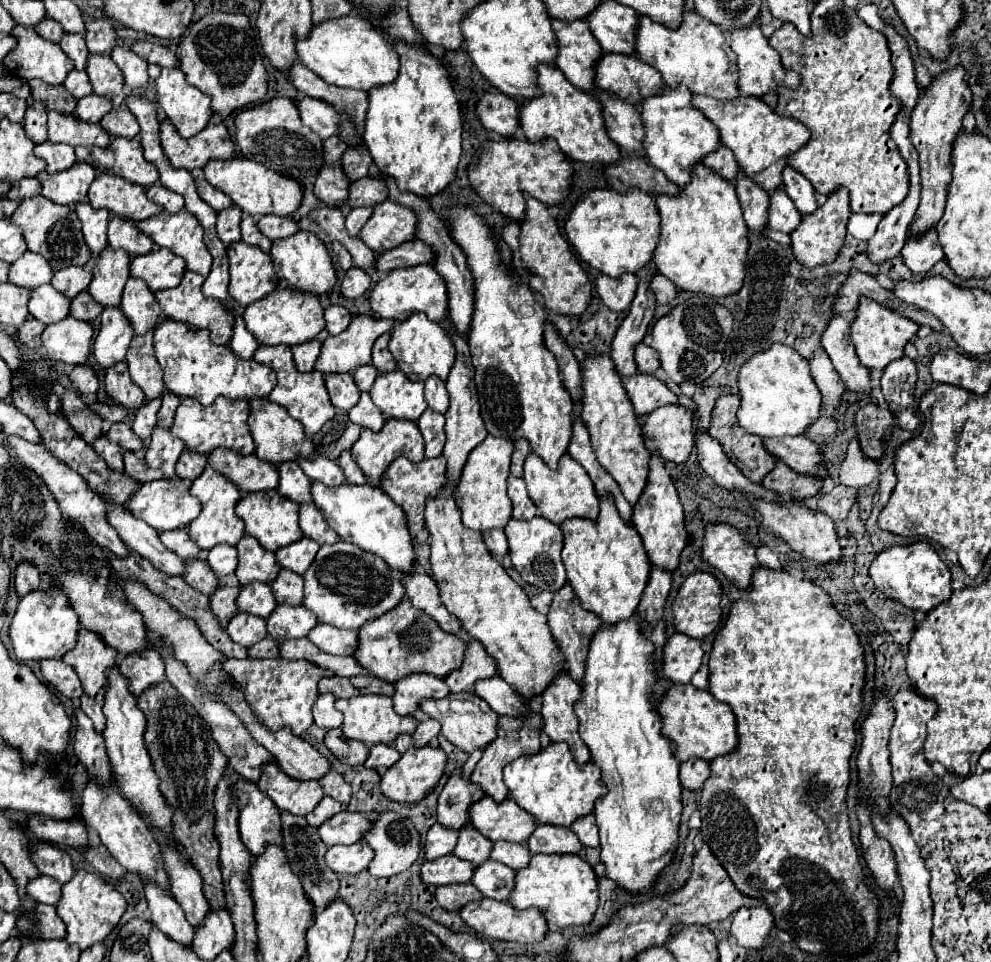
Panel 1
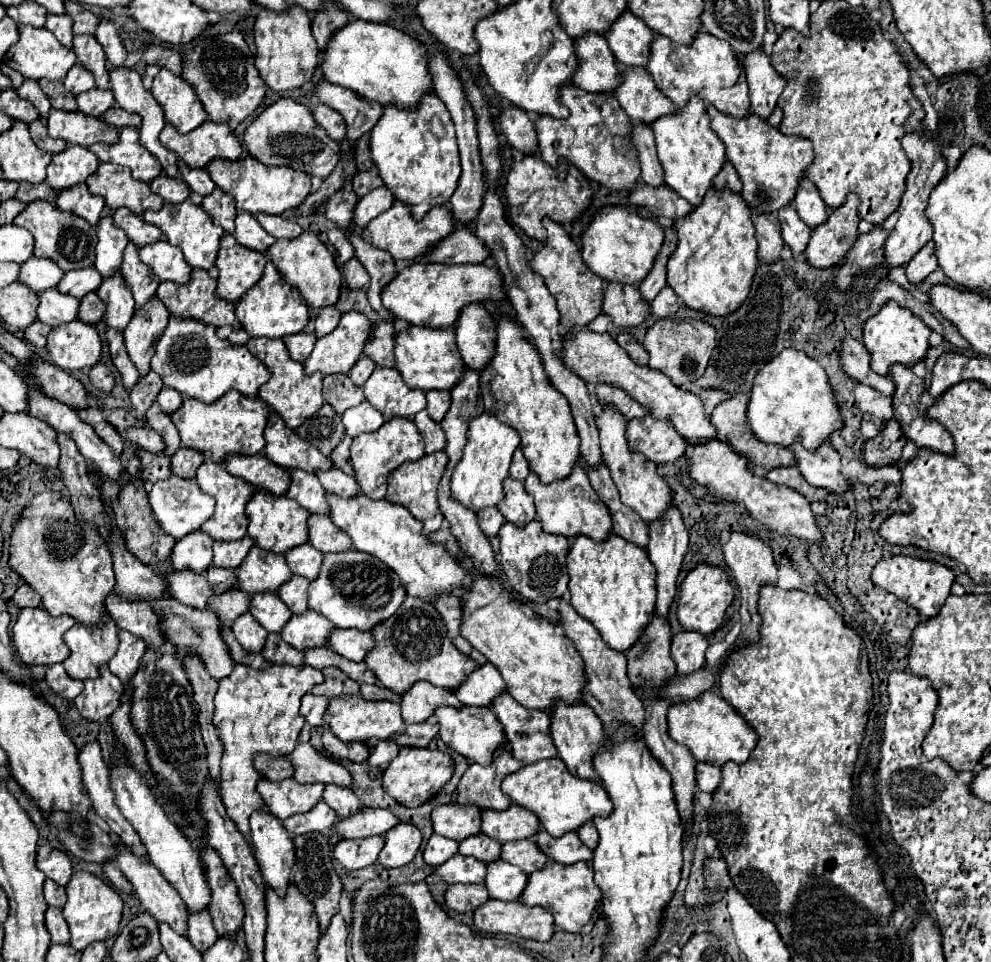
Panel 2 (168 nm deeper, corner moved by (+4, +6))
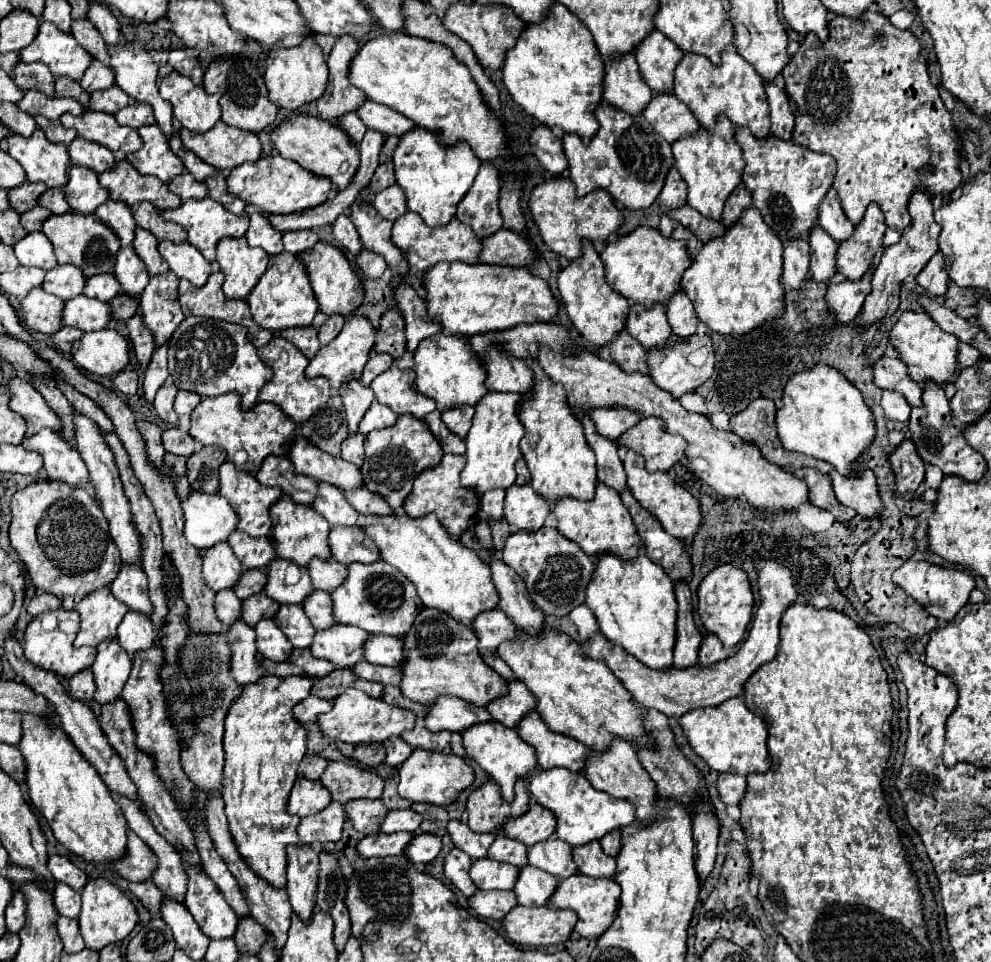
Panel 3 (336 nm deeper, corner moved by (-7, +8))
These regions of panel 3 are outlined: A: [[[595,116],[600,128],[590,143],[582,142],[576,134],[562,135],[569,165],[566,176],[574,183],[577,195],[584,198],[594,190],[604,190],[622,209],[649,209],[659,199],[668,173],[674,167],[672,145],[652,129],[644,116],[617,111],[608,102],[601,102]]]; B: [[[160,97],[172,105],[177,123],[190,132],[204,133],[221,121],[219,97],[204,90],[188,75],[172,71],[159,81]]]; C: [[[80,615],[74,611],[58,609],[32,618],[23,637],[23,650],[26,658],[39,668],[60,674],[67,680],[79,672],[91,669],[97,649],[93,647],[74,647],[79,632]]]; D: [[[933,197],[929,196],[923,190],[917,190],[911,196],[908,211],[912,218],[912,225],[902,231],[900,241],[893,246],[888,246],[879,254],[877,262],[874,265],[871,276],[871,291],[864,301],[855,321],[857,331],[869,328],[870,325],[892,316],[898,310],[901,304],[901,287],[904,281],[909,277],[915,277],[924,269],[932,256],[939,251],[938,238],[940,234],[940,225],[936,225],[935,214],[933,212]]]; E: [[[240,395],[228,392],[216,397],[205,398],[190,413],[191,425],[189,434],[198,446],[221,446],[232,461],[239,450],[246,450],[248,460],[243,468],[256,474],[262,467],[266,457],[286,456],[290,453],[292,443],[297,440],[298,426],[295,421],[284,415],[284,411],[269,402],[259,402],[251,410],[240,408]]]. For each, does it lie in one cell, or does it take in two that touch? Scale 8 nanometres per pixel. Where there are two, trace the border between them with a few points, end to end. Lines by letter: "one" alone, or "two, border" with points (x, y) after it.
A: one
B: one
C: one
D: one
E: one

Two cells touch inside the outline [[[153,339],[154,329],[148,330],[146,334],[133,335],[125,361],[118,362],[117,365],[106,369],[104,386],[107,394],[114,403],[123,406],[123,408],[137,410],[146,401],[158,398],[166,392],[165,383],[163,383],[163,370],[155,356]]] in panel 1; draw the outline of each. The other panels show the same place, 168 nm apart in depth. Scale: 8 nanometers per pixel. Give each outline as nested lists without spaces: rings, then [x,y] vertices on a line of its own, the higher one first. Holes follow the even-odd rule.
[[[154,329],[142,335],[133,335],[126,354],[126,365],[133,382],[143,390],[146,401],[162,396],[166,392],[163,370],[154,351]]]
[[[126,361],[118,362],[117,365],[106,369],[104,380],[107,394],[114,403],[133,410],[137,410],[145,404],[145,393],[133,382]]]

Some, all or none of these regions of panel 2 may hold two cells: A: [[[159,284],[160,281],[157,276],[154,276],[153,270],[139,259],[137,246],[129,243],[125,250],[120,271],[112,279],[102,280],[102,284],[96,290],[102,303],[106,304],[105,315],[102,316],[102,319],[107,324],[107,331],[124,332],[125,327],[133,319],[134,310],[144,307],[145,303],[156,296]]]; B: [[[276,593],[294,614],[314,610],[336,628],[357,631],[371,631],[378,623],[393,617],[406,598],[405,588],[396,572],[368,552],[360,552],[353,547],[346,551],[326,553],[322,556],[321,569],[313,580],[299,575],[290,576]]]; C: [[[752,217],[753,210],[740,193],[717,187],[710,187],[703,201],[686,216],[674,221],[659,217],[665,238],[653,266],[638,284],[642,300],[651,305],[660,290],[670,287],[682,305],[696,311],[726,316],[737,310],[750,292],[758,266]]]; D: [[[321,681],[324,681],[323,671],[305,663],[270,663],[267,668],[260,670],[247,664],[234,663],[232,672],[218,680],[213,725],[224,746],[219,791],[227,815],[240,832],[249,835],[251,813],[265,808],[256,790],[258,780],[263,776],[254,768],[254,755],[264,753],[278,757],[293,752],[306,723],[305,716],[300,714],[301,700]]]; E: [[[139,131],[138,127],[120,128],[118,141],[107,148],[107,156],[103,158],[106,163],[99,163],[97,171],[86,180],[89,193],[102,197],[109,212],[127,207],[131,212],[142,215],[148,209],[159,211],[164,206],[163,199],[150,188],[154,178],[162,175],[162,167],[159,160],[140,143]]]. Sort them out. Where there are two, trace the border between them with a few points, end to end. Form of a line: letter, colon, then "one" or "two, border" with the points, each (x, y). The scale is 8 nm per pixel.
A: two, border (119, 271), (121, 280), (132, 296), (133, 305), (136, 308)
B: two, border (310, 580), (306, 589), (308, 608)
C: two, border (672, 221), (671, 227), (675, 232), (676, 241), (665, 264), (665, 278), (668, 286)
D: one
E: two, border (106, 162), (124, 165), (129, 169), (134, 178), (149, 183)

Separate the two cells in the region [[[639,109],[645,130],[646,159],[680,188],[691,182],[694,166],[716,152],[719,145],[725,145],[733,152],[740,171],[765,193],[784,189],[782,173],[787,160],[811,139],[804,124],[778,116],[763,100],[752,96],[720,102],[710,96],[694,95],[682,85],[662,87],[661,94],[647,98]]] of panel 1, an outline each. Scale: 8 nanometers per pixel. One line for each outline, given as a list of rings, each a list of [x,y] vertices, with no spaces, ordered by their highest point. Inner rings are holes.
[[[685,86],[662,87],[662,93],[652,95],[639,106],[645,130],[644,149],[646,159],[661,170],[670,182],[687,186],[691,182],[694,166],[702,163],[705,156],[716,152],[720,145],[719,130],[713,122],[693,106],[693,95]]]
[[[693,95],[692,103],[719,130],[720,145],[733,152],[740,171],[765,193],[784,189],[782,173],[788,165],[787,160],[811,139],[810,130],[804,124],[793,118],[778,116],[763,100],[752,96],[720,102],[710,96]]]

